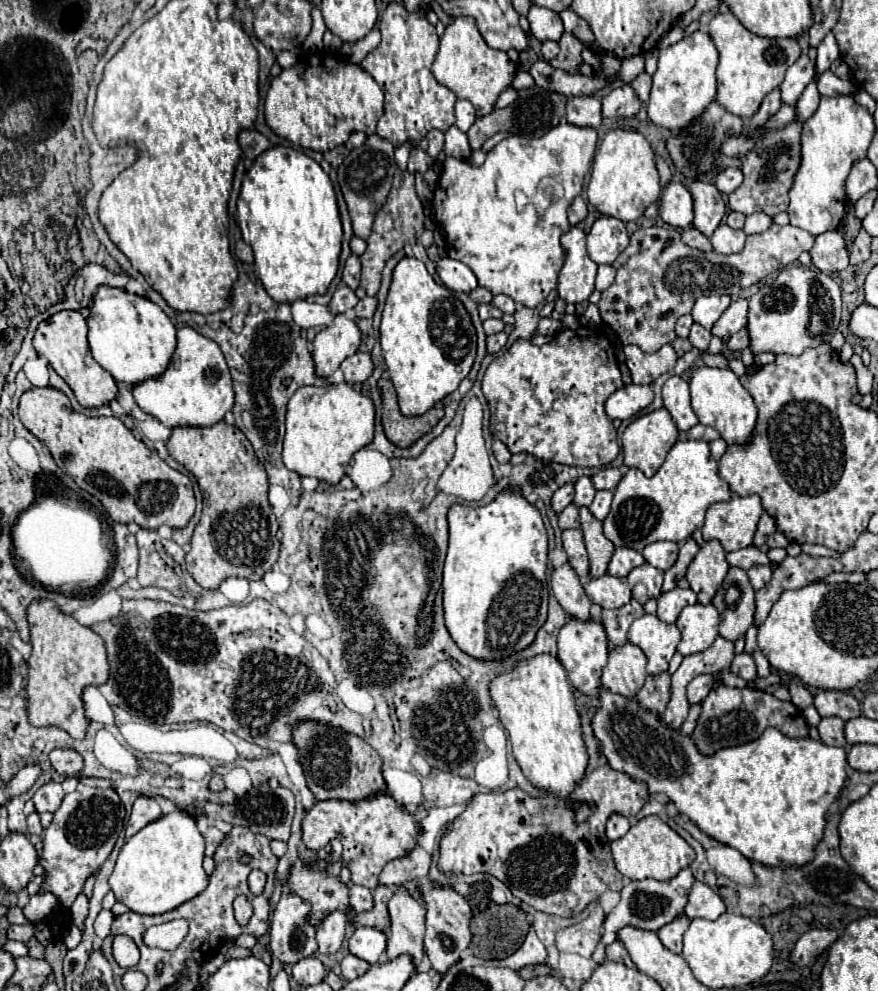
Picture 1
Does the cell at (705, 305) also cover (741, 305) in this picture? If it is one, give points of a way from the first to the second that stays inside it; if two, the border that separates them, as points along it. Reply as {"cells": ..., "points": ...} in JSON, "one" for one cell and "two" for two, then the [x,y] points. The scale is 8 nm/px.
{"cells":"two","points":[[711,329],[718,321],[718,318],[728,309],[732,298]]}

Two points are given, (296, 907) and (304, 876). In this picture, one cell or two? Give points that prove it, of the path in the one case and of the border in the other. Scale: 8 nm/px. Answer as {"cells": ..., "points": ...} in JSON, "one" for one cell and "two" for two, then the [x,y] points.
{"cells":"two","points":[[287,887],[289,891],[295,891],[302,898],[309,899],[312,903],[312,913],[309,915],[309,921],[317,927]]}

